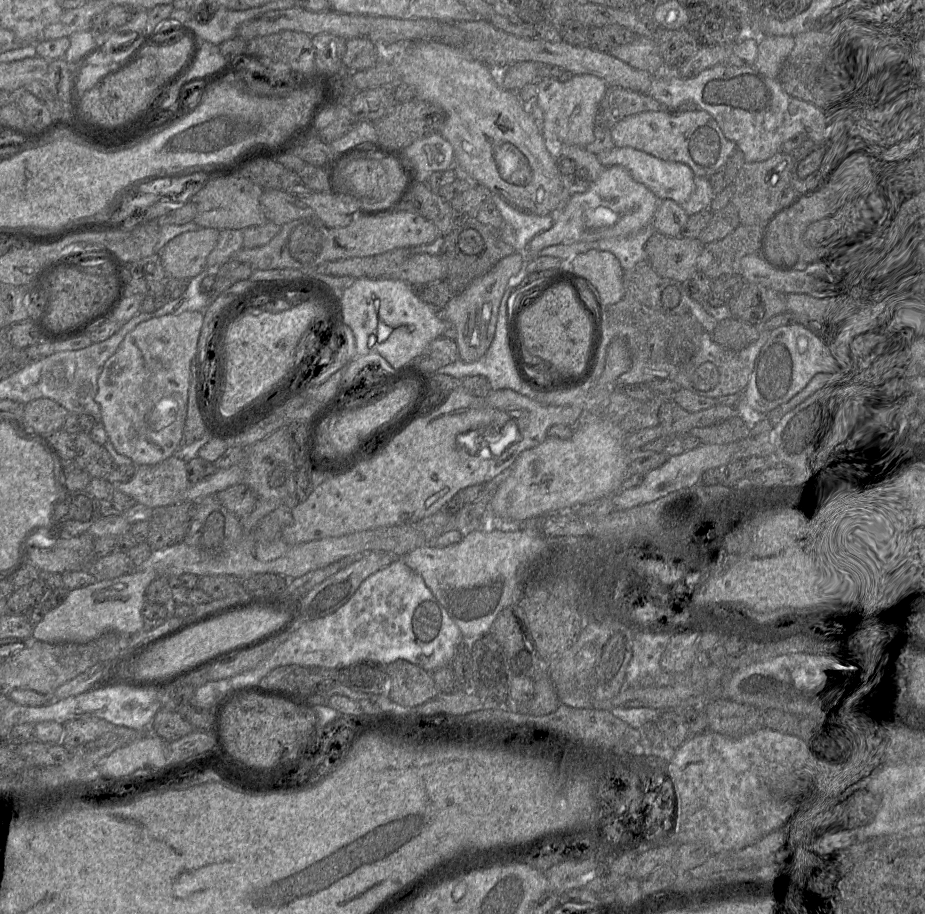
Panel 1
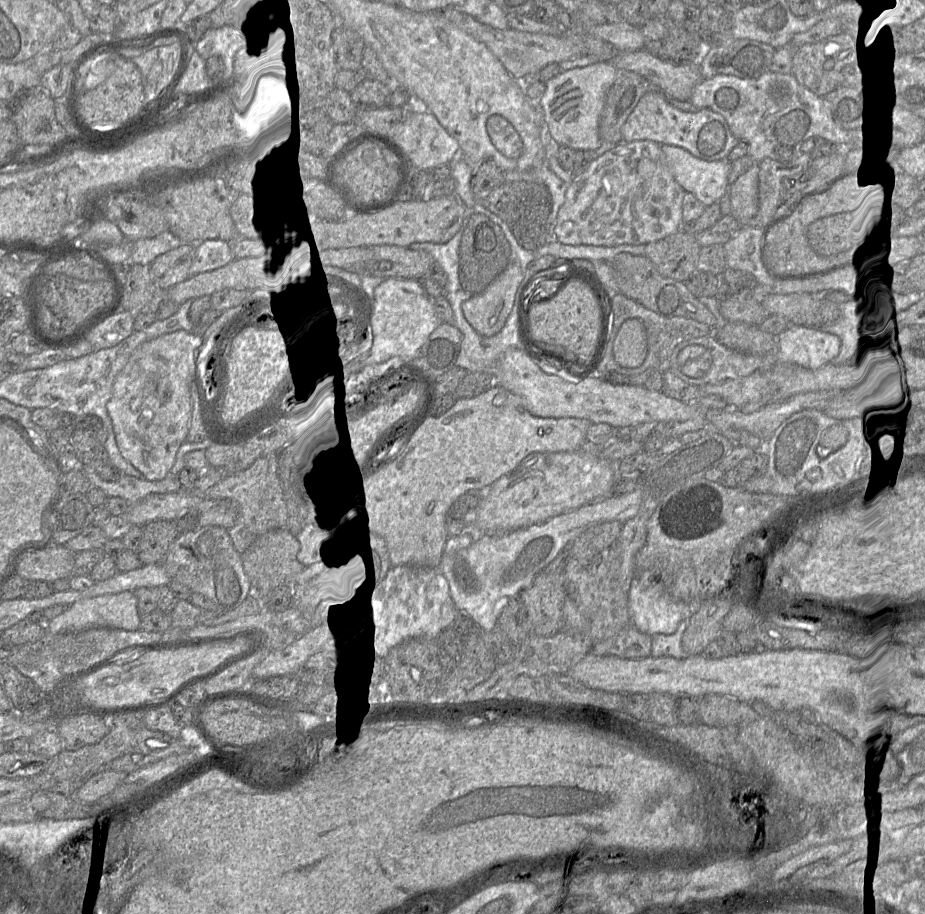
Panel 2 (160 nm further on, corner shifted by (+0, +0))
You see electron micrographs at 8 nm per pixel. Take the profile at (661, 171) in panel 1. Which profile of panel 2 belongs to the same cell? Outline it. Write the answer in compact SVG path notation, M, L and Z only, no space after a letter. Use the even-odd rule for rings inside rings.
M668 144L662 145L662 151L676 181L705 206L719 202L727 193L731 169L728 159L706 161Z

